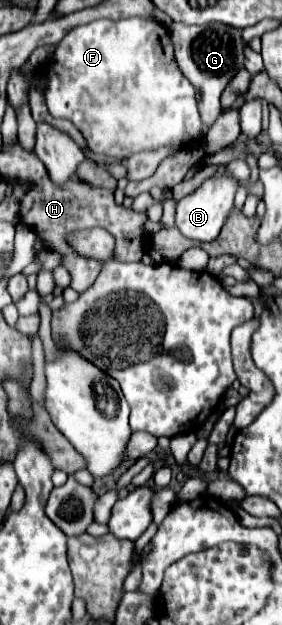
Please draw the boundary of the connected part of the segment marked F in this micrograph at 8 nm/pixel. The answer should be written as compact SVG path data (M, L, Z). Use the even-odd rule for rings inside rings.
M102 18L72 28L56 46L52 60L44 66L42 78L48 112L54 118L70 120L84 134L88 148L94 154L124 160L144 150L158 150L164 146L178 150L200 144L208 134L208 126L202 122L196 104L196 90L176 64L172 38L168 36L168 30L154 20Z

